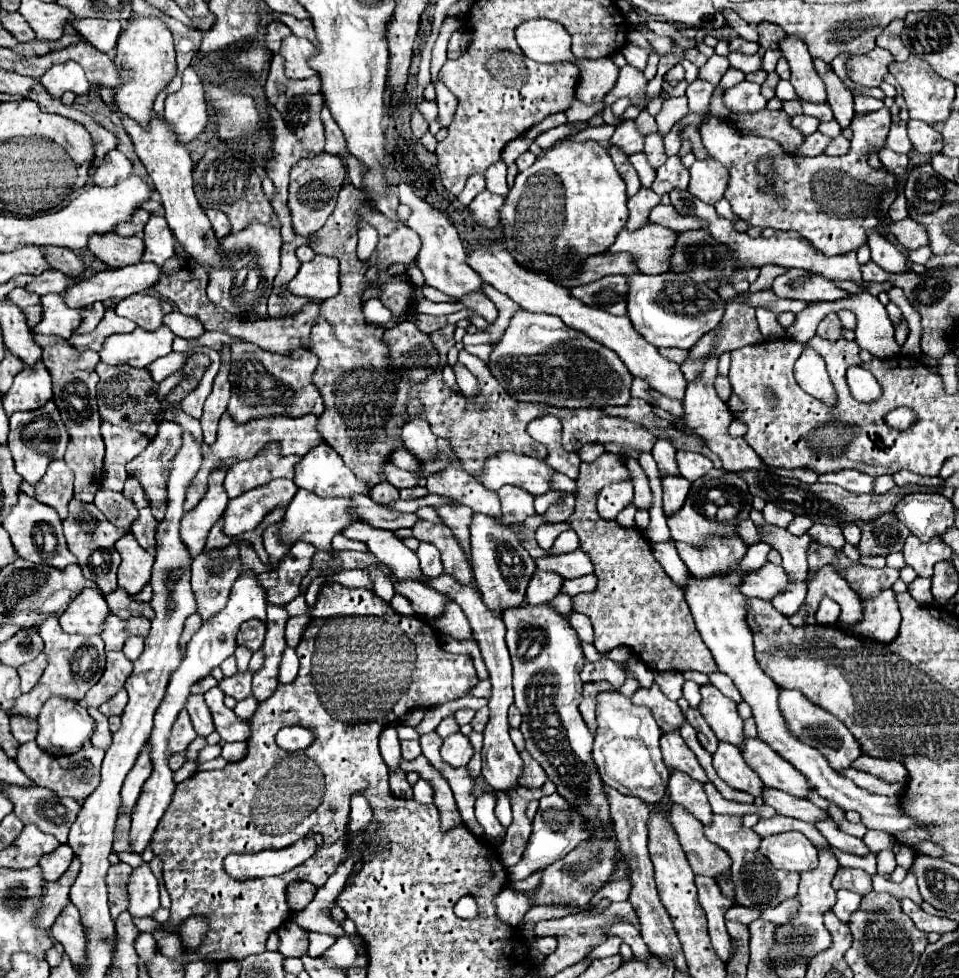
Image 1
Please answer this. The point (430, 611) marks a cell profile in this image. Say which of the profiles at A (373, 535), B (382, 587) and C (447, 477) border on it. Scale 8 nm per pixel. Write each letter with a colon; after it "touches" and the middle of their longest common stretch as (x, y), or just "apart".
A: touches (405, 579)
B: touches (391, 584)
C: apart

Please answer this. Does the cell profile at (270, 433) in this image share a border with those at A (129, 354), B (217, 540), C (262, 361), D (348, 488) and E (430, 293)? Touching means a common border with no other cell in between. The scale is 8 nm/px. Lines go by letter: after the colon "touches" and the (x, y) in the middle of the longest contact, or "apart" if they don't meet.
A: apart
B: apart
C: touches (269, 416)
D: touches (311, 449)
E: apart

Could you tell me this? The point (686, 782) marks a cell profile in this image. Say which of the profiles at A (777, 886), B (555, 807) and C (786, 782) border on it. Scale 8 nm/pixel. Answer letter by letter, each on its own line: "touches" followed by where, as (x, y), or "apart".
A: touches (711, 821)
B: apart
C: apart

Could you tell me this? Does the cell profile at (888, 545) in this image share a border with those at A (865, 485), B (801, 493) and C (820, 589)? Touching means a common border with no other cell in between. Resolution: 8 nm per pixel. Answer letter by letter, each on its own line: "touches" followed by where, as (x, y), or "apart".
A: apart
B: touches (877, 517)
C: apart

